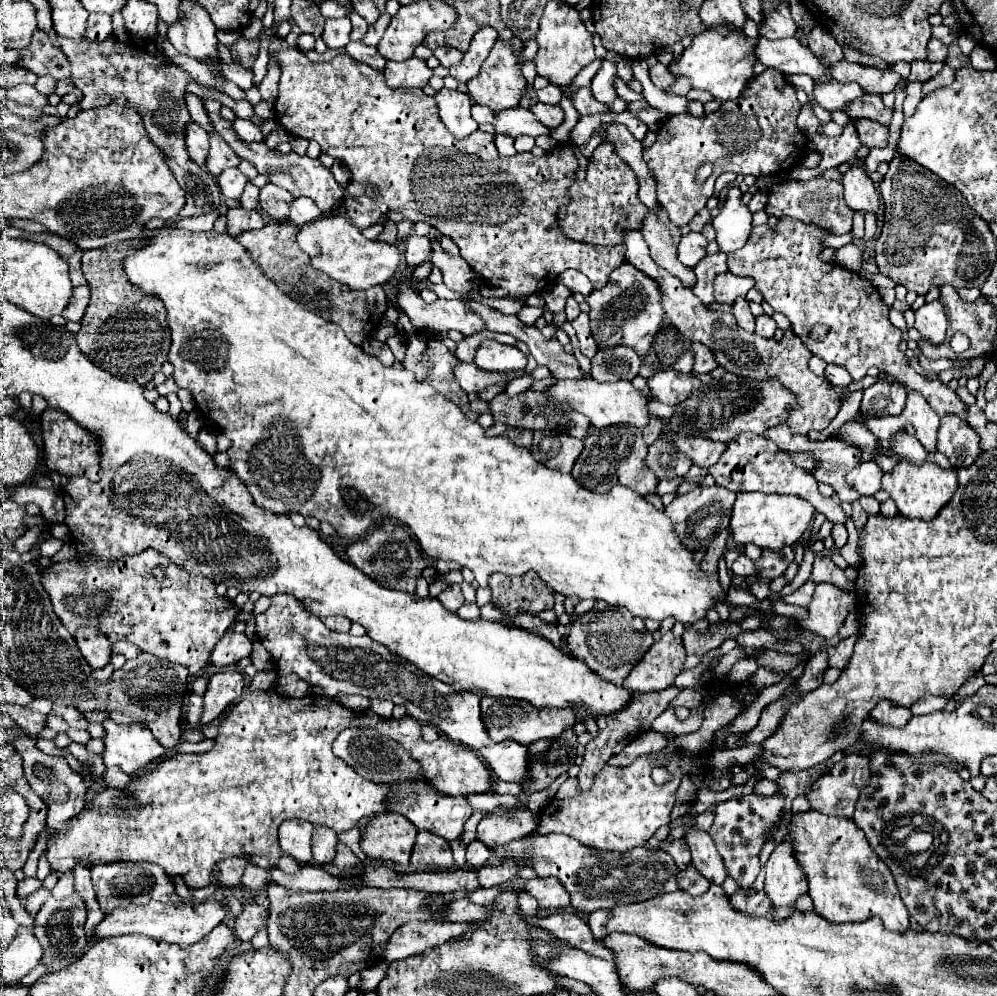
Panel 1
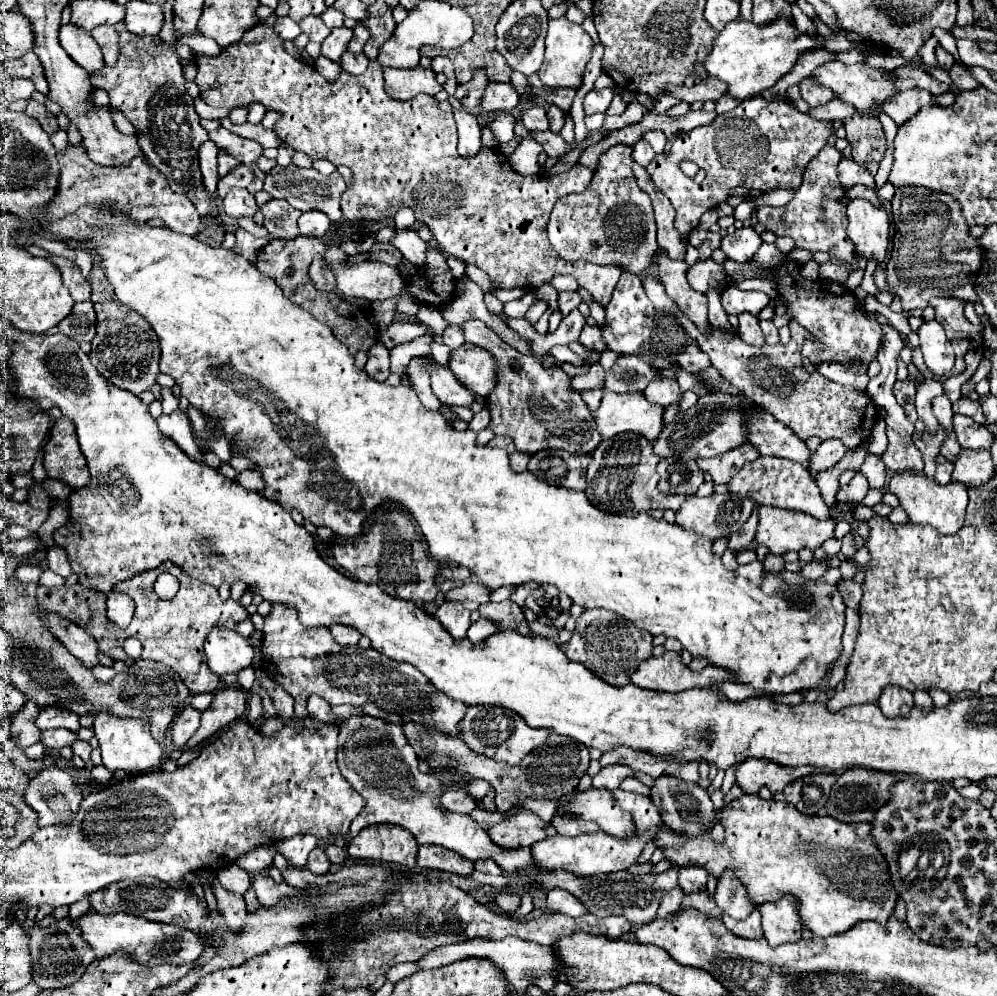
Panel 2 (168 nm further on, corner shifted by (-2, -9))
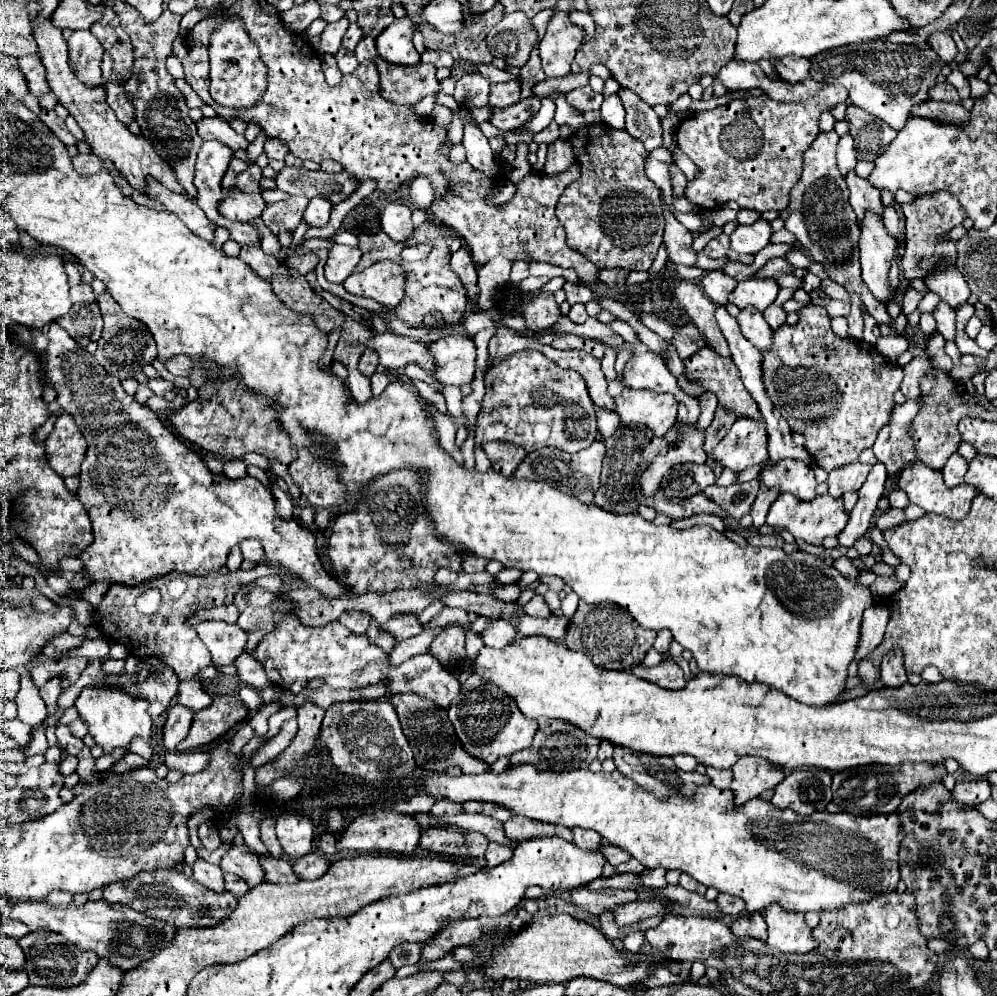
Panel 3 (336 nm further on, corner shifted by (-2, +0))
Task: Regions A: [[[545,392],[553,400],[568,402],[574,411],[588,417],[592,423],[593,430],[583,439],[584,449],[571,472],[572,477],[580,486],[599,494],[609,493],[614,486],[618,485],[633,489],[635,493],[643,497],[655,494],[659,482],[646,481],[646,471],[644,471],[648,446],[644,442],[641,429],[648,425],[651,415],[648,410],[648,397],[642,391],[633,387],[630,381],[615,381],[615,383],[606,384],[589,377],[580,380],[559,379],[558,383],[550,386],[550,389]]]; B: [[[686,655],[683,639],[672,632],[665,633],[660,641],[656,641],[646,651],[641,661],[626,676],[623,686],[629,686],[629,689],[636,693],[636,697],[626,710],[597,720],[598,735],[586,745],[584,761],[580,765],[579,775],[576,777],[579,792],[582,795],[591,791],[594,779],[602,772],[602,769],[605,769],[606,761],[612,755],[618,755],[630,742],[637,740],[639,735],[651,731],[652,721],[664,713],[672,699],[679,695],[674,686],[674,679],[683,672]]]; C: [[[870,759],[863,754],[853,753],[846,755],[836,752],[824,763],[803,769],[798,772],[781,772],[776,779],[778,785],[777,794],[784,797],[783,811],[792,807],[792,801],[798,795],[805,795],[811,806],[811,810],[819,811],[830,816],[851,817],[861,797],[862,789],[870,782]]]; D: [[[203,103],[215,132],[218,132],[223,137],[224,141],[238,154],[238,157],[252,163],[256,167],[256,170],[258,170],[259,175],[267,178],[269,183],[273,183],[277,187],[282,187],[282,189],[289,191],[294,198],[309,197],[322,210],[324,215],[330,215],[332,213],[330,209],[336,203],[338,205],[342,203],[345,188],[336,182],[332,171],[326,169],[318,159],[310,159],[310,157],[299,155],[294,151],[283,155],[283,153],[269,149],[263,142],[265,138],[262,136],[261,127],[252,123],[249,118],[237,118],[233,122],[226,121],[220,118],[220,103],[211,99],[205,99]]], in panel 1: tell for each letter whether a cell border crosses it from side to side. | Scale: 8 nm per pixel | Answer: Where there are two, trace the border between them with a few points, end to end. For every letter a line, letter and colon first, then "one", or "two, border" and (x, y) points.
A: two, border (593, 428), (626, 423), (640, 429)
B: two, border (673, 686), (661, 690), (638, 691), (636, 693)
C: two, border (844, 754), (813, 784), (812, 788), (805, 795)
D: two, border (232, 122), (231, 127), (242, 141), (247, 143), (262, 142)

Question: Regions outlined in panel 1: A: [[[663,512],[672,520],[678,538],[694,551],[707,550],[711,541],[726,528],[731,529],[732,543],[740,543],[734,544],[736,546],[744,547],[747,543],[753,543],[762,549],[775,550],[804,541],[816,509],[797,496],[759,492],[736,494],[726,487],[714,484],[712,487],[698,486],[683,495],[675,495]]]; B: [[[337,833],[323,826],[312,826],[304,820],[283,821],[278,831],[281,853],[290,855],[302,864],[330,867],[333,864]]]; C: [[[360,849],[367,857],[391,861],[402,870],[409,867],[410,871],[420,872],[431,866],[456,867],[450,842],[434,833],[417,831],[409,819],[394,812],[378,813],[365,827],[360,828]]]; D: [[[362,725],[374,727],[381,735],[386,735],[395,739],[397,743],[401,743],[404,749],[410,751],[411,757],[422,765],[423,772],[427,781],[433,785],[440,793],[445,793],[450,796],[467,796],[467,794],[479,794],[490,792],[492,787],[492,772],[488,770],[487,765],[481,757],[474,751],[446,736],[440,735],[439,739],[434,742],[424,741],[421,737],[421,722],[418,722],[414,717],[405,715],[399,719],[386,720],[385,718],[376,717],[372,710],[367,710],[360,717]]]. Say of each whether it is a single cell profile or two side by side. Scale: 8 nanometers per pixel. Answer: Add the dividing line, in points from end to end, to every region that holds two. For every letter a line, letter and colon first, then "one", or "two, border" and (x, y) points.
A: two, border (737, 494), (729, 518), (729, 527)
B: two, border (314, 826), (310, 840), (310, 862)
C: two, border (418, 831), (408, 861), (409, 866)
D: one

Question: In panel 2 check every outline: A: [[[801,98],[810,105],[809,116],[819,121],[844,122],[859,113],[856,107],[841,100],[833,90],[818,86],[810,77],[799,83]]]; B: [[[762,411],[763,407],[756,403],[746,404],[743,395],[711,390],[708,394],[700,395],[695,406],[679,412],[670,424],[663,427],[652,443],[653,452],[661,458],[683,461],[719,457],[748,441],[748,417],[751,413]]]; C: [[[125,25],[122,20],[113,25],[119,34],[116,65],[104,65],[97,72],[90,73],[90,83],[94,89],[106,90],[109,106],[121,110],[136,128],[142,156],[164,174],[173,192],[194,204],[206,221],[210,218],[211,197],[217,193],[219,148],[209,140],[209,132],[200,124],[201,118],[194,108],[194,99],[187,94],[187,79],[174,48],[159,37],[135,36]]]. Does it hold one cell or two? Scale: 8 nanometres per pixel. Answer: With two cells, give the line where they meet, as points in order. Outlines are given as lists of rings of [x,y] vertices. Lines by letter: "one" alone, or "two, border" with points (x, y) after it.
A: two, border (837, 97), (828, 100), (823, 105), (811, 108)
B: one
C: two, border (208, 140), (199, 146), (197, 159), (203, 186), (211, 196)

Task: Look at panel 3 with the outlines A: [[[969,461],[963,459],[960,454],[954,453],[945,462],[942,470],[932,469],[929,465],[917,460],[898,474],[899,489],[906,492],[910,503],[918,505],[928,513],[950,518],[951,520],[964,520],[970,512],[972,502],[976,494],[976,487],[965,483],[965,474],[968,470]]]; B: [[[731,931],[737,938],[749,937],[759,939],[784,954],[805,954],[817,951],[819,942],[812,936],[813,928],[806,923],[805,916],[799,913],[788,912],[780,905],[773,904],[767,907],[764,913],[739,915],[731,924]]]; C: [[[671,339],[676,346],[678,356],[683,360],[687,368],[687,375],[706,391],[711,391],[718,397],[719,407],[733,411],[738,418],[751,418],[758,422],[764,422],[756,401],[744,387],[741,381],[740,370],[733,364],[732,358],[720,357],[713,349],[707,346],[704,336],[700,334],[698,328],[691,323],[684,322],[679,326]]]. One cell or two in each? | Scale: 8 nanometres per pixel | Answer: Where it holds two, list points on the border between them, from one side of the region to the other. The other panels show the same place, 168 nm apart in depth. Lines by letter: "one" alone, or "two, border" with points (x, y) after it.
A: two, border (941, 470), (940, 472), (947, 486), (952, 487), (964, 482)
B: two, border (763, 913), (766, 924), (765, 941)
C: two, border (707, 346), (704, 346), (683, 360)

